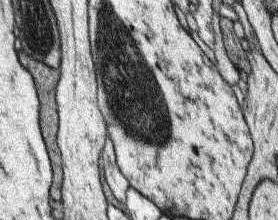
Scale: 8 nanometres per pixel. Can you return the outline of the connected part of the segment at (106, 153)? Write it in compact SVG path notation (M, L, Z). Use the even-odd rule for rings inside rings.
M107 135L103 148L100 154L103 158L99 158L99 165L101 166L101 176L103 185L106 189L112 192L112 195L122 203L125 200L125 192L130 187L128 180L120 173L118 169L113 143Z

